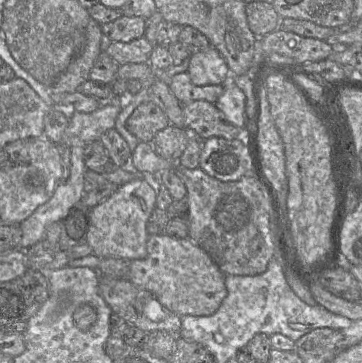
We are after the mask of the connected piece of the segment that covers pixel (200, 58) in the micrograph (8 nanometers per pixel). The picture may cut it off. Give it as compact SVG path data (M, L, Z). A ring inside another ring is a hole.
M213 46L190 55L187 73L196 86L224 84L231 74L225 59Z

